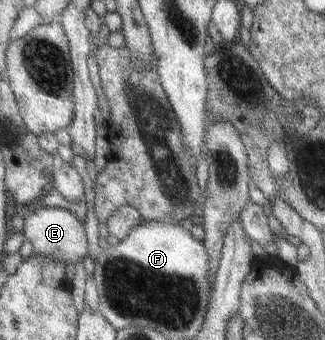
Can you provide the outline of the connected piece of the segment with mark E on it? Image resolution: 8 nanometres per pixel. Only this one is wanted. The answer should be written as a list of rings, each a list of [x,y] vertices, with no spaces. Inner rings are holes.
[[[45,207],[23,216],[21,235],[31,245],[33,256],[52,257],[61,264],[74,264],[86,255],[86,235],[81,220],[69,210]]]

